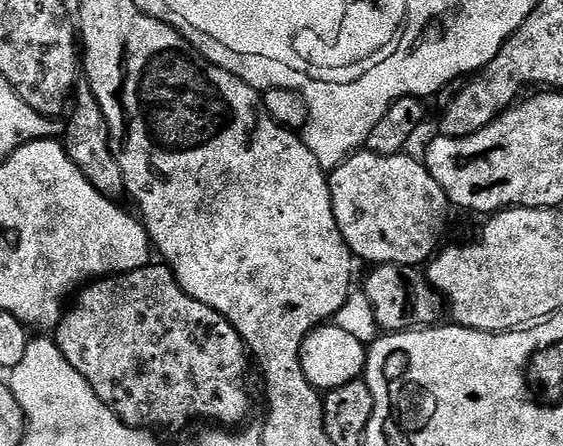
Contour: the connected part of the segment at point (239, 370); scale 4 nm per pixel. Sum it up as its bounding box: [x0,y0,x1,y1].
[55,265,253,429]

